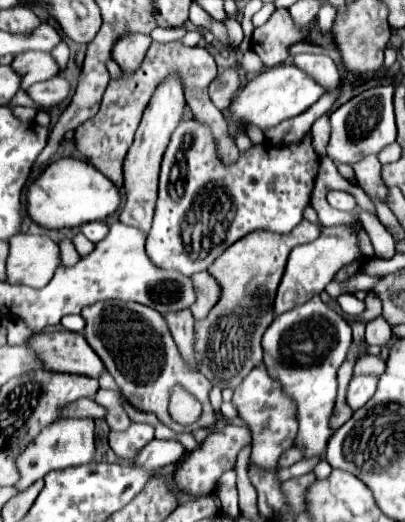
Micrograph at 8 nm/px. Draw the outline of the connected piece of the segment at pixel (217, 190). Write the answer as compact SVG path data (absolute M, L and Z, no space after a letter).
M194 116L184 118L174 130L160 166L158 202L152 230L148 232L146 240L146 252L150 260L156 266L176 268L178 272L192 276L196 272L208 270L228 246L254 230L272 230L280 234L290 232L300 224L302 212L310 202L318 164L320 158L314 152L310 132L300 142L290 146L272 146L268 142L252 144L246 152L240 152L240 158L234 164L224 164L218 158L218 142L212 136L212 128L198 122Z

